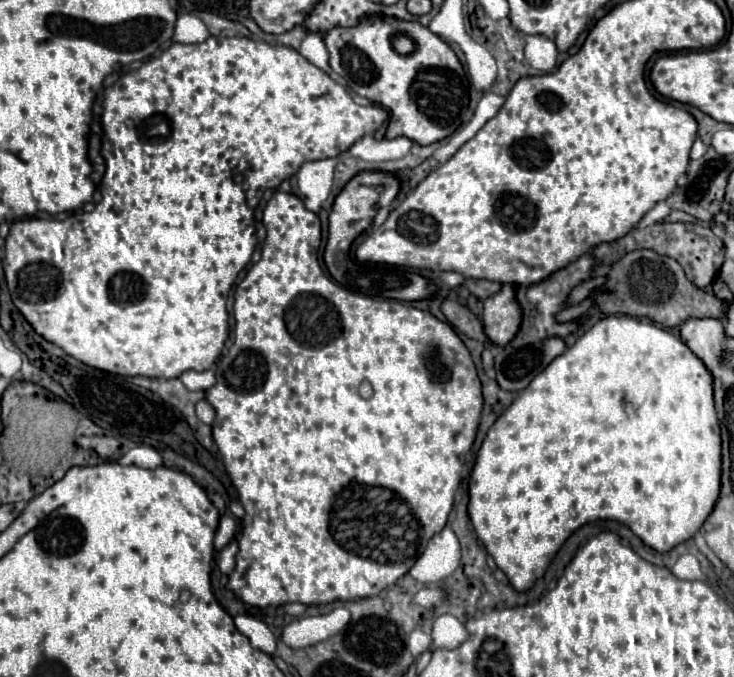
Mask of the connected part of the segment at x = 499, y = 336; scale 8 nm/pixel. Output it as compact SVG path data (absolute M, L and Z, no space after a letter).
M504 284L492 296L492 332L490 342L504 348L518 332L522 322L518 302L514 302L514 286Z

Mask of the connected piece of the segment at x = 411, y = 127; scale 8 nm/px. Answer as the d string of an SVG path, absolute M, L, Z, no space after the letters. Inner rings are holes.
M368 14L364 16L356 26L348 28L332 28L324 34L324 42L330 54L330 66L332 70L342 76L342 80L360 96L368 98L370 102L386 108L390 112L390 124L386 130L386 136L408 136L410 140L418 144L432 144L446 136L450 136L460 124L468 108L468 90L470 82L464 74L464 68L456 56L456 52L434 32L430 32L426 26L422 26L416 20L400 20L392 16L378 16ZM406 36L414 44L414 48L408 54L400 54L394 46L394 40Z

